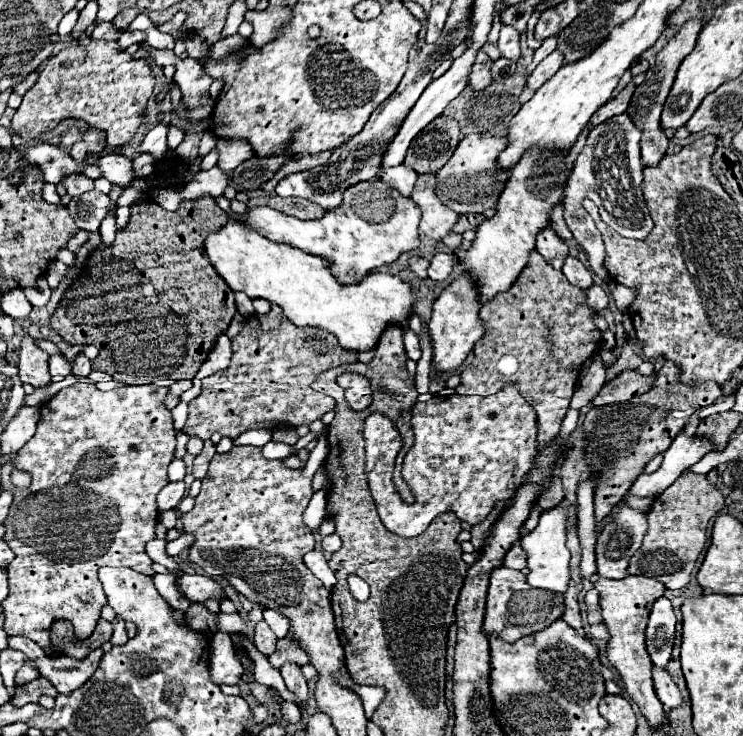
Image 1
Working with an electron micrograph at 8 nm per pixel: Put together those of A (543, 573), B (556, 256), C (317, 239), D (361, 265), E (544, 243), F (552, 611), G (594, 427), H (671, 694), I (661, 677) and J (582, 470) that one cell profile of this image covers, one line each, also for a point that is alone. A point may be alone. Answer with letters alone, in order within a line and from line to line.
A
B E
C D
F
G J
H I

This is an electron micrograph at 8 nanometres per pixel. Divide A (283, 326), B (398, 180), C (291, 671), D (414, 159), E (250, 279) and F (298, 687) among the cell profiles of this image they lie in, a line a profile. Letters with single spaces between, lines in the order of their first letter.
A
B
C F
D
E

